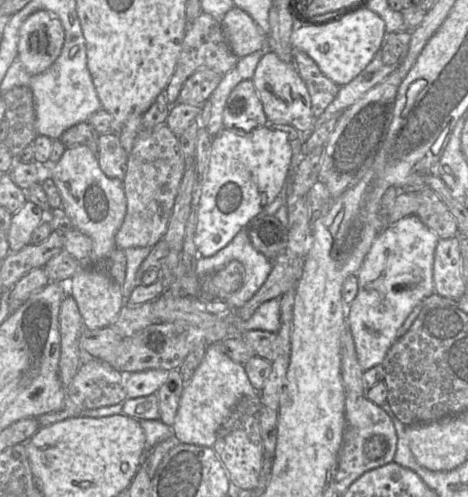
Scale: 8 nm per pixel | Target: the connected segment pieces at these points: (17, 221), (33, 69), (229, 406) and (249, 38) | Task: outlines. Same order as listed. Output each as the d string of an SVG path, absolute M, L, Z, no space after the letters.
M26 201L11 218L7 234L10 252L18 252L30 244L31 235L41 222L43 222L43 210L36 204Z
M39 10L28 16L19 30L18 58L30 75L43 73L59 57L64 41L59 18Z
M220 343L206 347L205 356L191 379L185 383L172 431L177 443L212 447L221 424L245 396L259 392L251 384L245 367L224 353Z
M231 8L222 18L221 26L232 52L238 58L259 50L269 50L267 34L241 8Z

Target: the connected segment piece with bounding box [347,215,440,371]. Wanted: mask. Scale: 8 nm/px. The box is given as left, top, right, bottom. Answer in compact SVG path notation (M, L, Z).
M416 215L407 216L379 233L356 275L358 292L347 306L350 325L359 364L363 371L382 364L388 350L398 339L397 332L412 310L434 291L433 267L435 249L440 238Z

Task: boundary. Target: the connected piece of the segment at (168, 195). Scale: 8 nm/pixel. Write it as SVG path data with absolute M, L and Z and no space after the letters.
M166 123L141 131L133 149L128 153L127 170L123 180L127 212L122 226L115 235L117 248L152 248L163 239L185 170L186 159L179 137Z

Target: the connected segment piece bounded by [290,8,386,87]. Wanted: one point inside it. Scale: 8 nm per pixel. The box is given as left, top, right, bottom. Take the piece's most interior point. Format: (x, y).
(342, 50)

